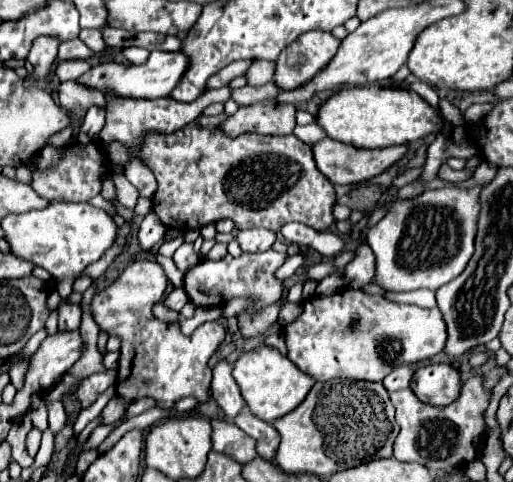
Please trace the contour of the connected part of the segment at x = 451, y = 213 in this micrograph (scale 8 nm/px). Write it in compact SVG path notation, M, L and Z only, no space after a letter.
M481 186L475 190L459 190L459 188L441 188L429 190L413 200L393 202L389 214L377 222L373 228L367 230L367 244L377 256L375 262L375 284L391 292L409 292L409 290L439 290L443 284L457 278L463 268L467 266L473 254L473 238L477 228L477 214L479 214L479 192Z

